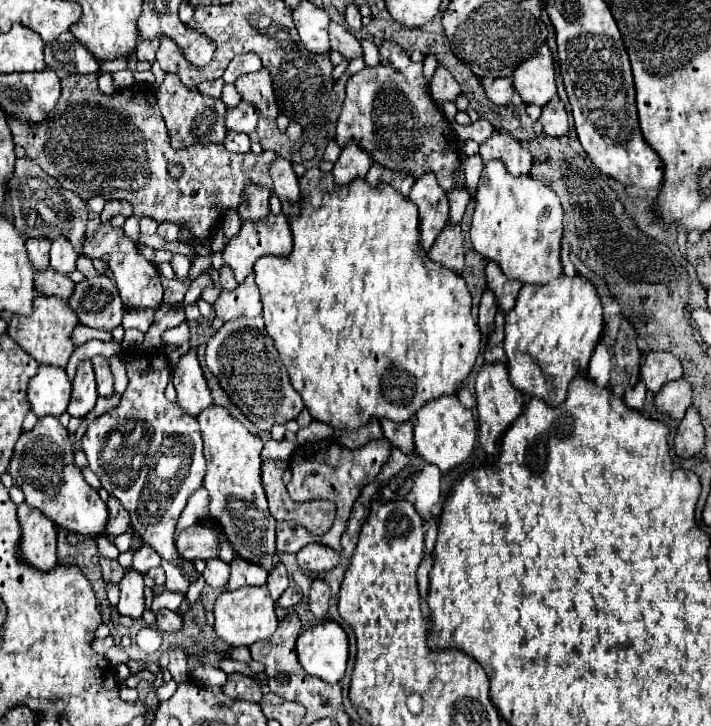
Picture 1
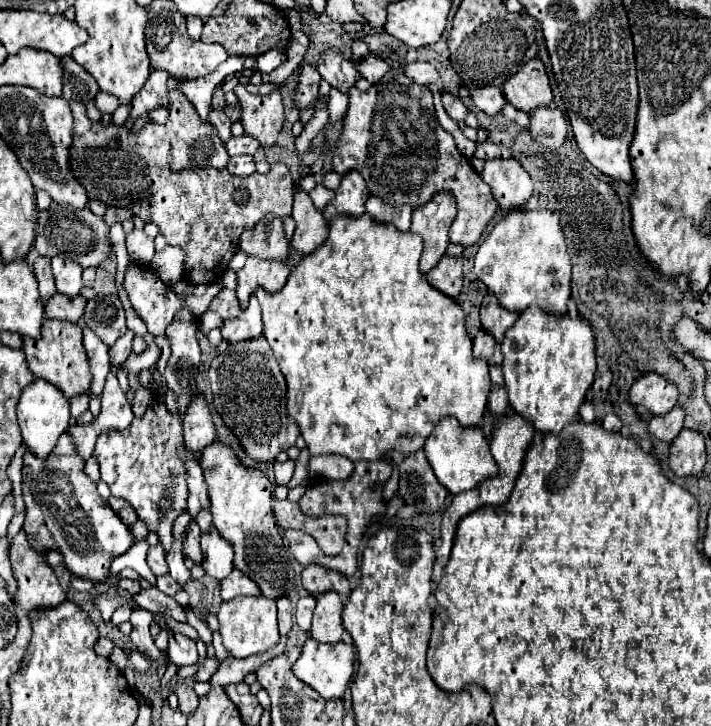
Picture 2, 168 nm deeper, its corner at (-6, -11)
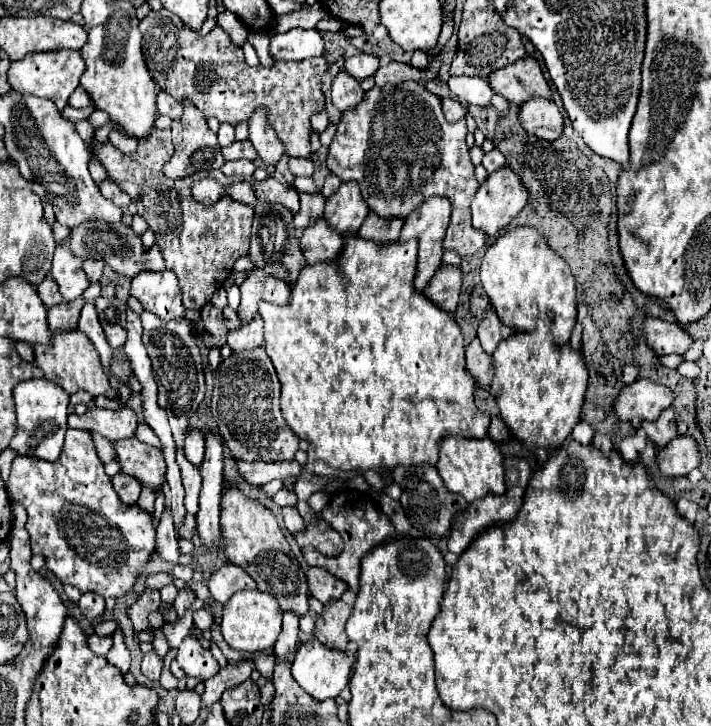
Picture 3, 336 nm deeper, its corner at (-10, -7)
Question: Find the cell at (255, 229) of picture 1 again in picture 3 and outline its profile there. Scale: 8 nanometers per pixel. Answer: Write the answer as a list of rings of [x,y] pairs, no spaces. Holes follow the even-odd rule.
[[[252,268],[246,272],[246,280],[240,284],[242,302],[238,308],[238,316],[242,322],[248,322],[258,312],[258,302],[268,300],[272,304],[286,304],[290,300],[290,284],[286,280],[278,280],[260,268]]]

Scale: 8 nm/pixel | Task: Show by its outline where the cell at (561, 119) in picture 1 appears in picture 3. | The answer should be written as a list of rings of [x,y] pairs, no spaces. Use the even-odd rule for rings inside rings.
[[[534,98],[520,106],[520,124],[526,132],[550,142],[562,134],[564,116],[552,100]]]

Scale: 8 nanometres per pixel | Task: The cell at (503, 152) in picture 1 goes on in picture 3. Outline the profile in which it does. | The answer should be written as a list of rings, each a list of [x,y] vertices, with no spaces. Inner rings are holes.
[[[502,166],[500,170],[488,174],[488,178],[480,184],[476,198],[472,200],[472,224],[474,224],[474,228],[486,232],[488,236],[498,234],[498,230],[508,226],[512,222],[512,218],[526,206],[528,196],[530,194],[526,192],[526,186],[522,184],[522,180],[518,180],[518,174],[512,168]]]

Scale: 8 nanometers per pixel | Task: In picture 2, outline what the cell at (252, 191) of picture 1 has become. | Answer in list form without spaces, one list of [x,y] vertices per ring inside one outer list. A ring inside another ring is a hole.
[[[276,216],[262,218],[252,230],[246,230],[240,236],[240,250],[246,256],[284,262],[290,254],[290,246],[284,236],[282,220]]]

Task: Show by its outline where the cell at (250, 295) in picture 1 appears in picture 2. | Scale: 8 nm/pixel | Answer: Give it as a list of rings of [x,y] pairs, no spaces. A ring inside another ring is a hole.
[[[256,296],[250,298],[250,304],[246,310],[240,312],[238,318],[226,320],[222,326],[222,338],[230,344],[242,342],[242,340],[252,340],[262,334],[262,314],[260,314],[260,304]]]

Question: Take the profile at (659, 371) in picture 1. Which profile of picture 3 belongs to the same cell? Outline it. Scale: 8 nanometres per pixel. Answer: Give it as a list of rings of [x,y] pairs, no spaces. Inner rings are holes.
[[[640,378],[630,386],[624,386],[614,402],[614,410],[620,420],[656,420],[662,410],[670,408],[674,392],[662,384]]]

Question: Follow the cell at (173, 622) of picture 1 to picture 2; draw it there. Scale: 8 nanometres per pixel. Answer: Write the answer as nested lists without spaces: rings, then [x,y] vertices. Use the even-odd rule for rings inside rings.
[[[170,632],[170,644],[168,644],[168,658],[176,666],[192,666],[198,662],[198,650],[196,642],[190,640],[184,634]]]

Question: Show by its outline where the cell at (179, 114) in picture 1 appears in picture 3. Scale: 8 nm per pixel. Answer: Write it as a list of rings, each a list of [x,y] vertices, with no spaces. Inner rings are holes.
[[[184,100],[182,106],[184,106],[184,114],[172,122],[172,142],[174,142],[176,152],[170,158],[170,162],[164,164],[164,174],[168,178],[186,178],[186,176],[192,176],[194,172],[200,172],[200,170],[222,168],[222,164],[226,160],[220,152],[220,144],[216,140],[216,134],[206,124],[206,118],[202,116],[202,112],[198,112],[198,108],[194,108],[194,104],[190,104],[190,100]]]

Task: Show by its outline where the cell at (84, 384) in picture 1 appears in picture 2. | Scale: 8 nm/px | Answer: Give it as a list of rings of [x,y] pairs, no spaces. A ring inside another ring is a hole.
[[[80,324],[80,326],[82,326],[82,342],[84,342],[86,354],[90,358],[90,370],[94,376],[92,388],[88,394],[100,394],[104,390],[106,376],[112,368],[110,356],[108,356],[108,346],[90,328],[86,328],[86,324]]]

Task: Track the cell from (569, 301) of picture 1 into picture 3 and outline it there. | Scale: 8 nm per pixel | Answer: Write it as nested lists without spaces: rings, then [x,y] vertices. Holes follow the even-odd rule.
[[[538,324],[534,332],[516,332],[502,340],[494,352],[494,380],[490,384],[492,396],[496,396],[500,414],[512,434],[526,444],[528,450],[534,450],[534,446],[540,446],[544,450],[560,448],[576,422],[580,420],[580,410],[588,386],[588,366],[580,350],[572,348],[570,342],[566,342],[562,348],[554,348],[554,338],[550,332],[546,332],[544,324]]]

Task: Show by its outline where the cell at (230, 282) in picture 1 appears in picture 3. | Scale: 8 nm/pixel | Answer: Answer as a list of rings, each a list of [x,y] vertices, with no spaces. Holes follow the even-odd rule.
[[[226,306],[224,310],[224,324],[226,324],[226,328],[228,330],[234,330],[234,328],[240,328],[240,318],[238,318],[238,314],[236,314],[236,310],[232,310],[230,306]]]

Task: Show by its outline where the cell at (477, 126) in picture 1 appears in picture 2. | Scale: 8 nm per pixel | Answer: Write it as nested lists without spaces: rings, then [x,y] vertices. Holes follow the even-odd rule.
[[[482,142],[482,144],[478,144],[478,150],[476,150],[476,158],[480,158],[480,160],[492,160],[492,158],[500,158],[502,156],[502,150],[500,150],[500,146],[496,146],[496,144],[492,144],[492,142]]]

